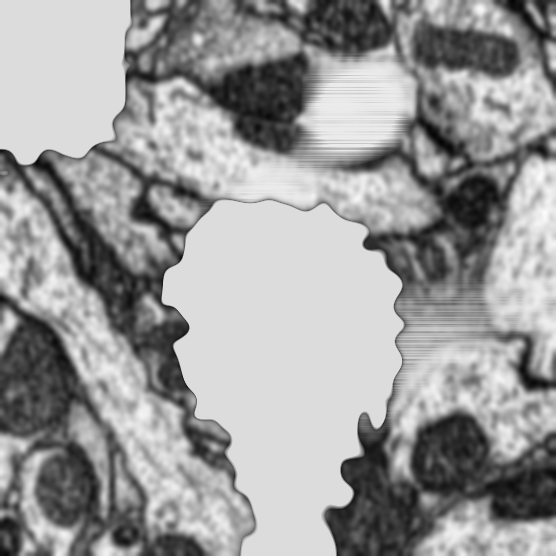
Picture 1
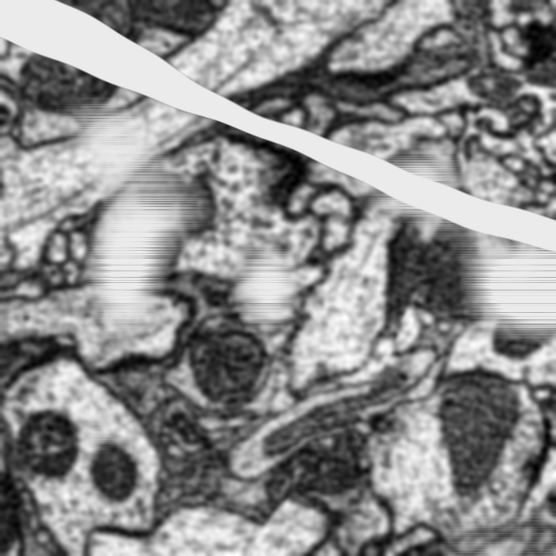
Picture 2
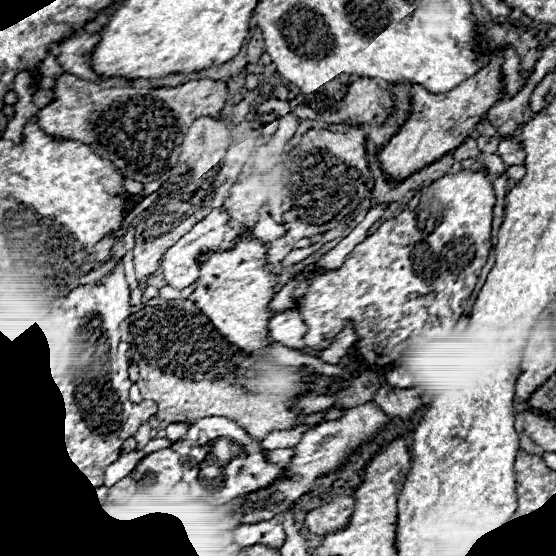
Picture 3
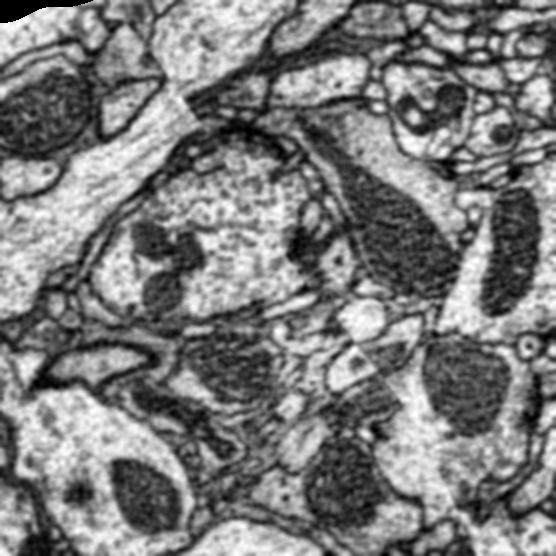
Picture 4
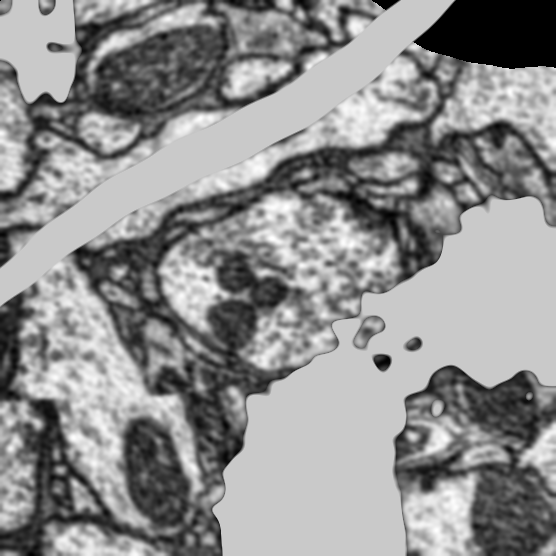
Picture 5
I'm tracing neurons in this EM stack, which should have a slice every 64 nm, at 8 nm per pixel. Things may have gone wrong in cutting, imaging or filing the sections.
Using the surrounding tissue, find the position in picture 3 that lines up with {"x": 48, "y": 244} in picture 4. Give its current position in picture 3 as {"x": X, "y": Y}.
{"x": 542, "y": 194}

